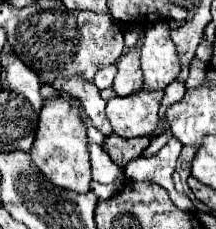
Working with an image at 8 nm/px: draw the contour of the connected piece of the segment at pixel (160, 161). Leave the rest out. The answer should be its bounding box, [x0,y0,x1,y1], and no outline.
[124,140,195,211]

